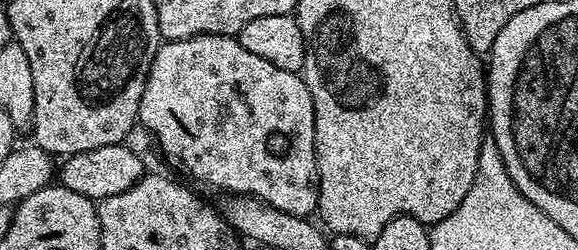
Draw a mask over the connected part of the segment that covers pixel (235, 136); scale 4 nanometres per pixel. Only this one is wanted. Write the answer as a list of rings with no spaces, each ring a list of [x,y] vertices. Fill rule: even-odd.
[[[199,29],[197,32],[190,32],[187,36],[172,38],[162,43],[150,67],[150,77],[144,88],[143,97],[140,98],[138,119],[141,127],[146,127],[158,139],[158,144],[164,151],[172,151],[175,140],[204,171],[211,172],[211,177],[224,180],[227,184],[234,184],[238,188],[251,188],[263,192],[285,208],[306,210],[302,208],[308,207],[309,204],[311,207],[315,203],[322,155],[318,145],[318,111],[312,86],[303,73],[284,70],[284,66],[276,66],[272,58],[264,58],[264,54],[256,54],[256,50],[252,50],[252,46],[248,46],[242,36],[229,36],[226,32]]]

